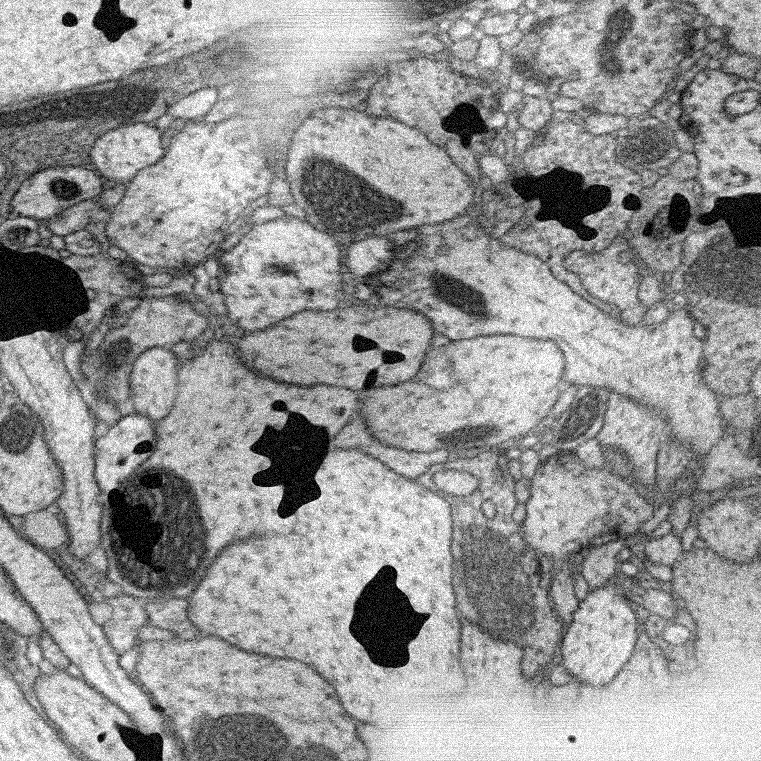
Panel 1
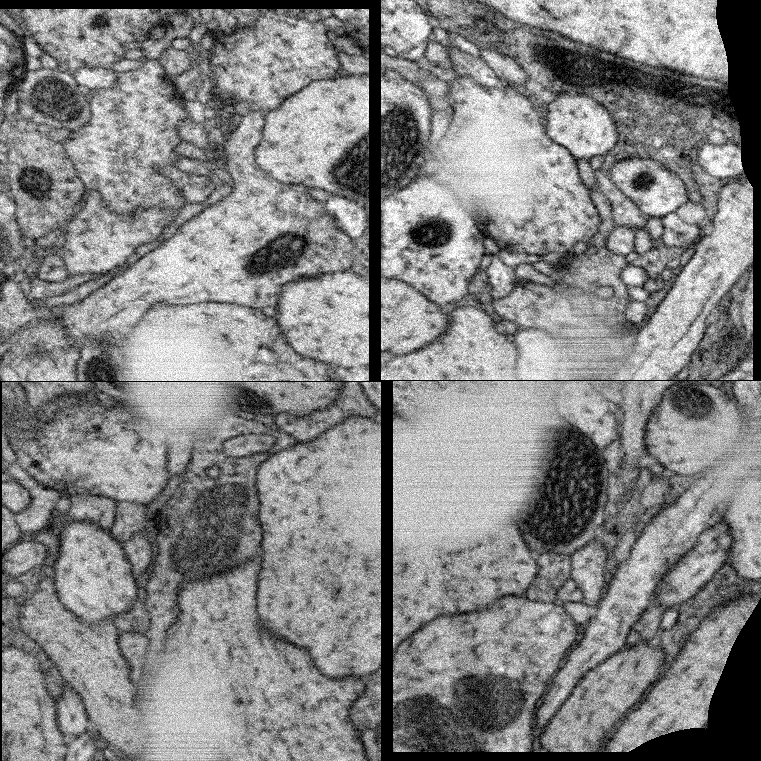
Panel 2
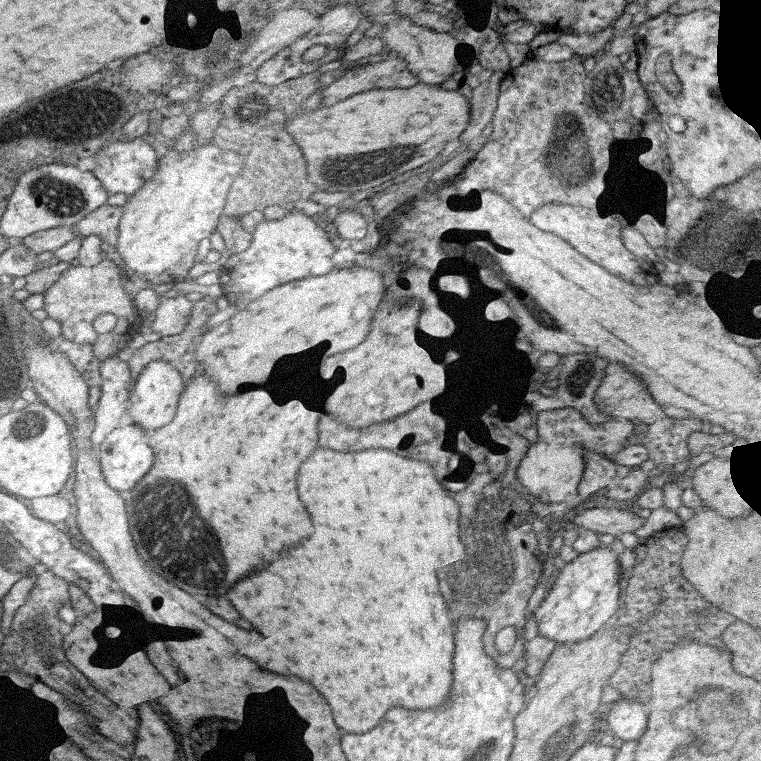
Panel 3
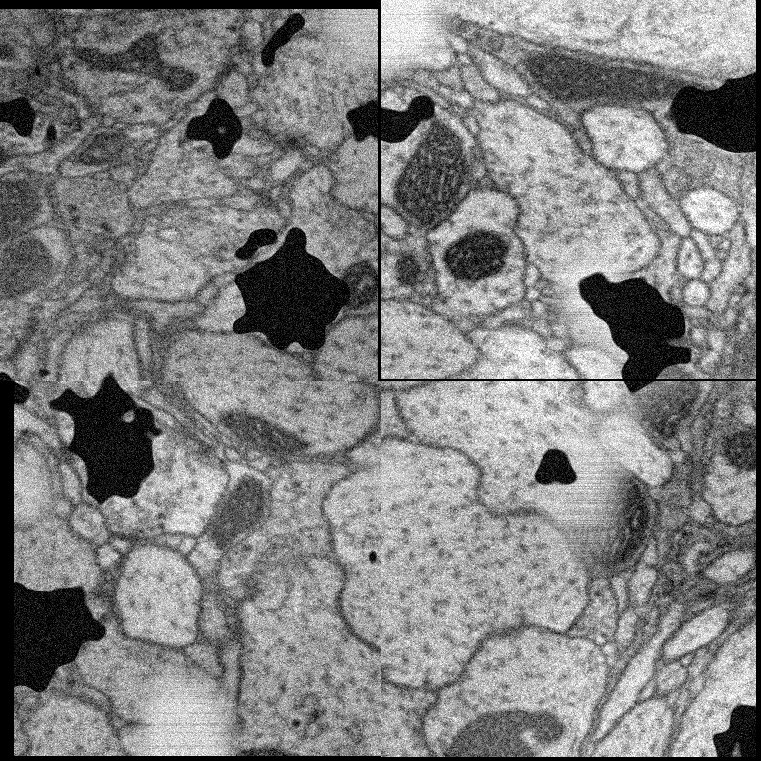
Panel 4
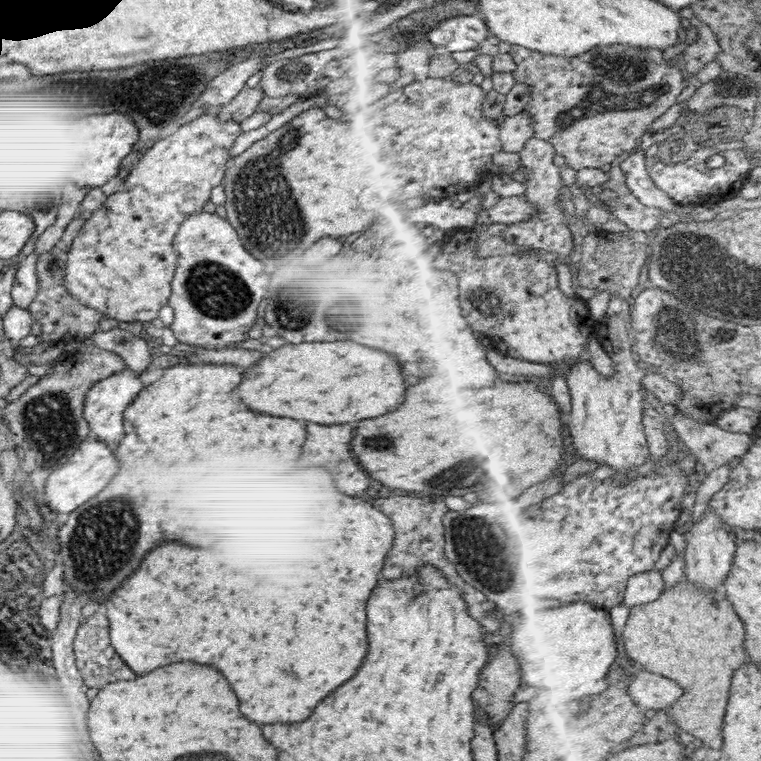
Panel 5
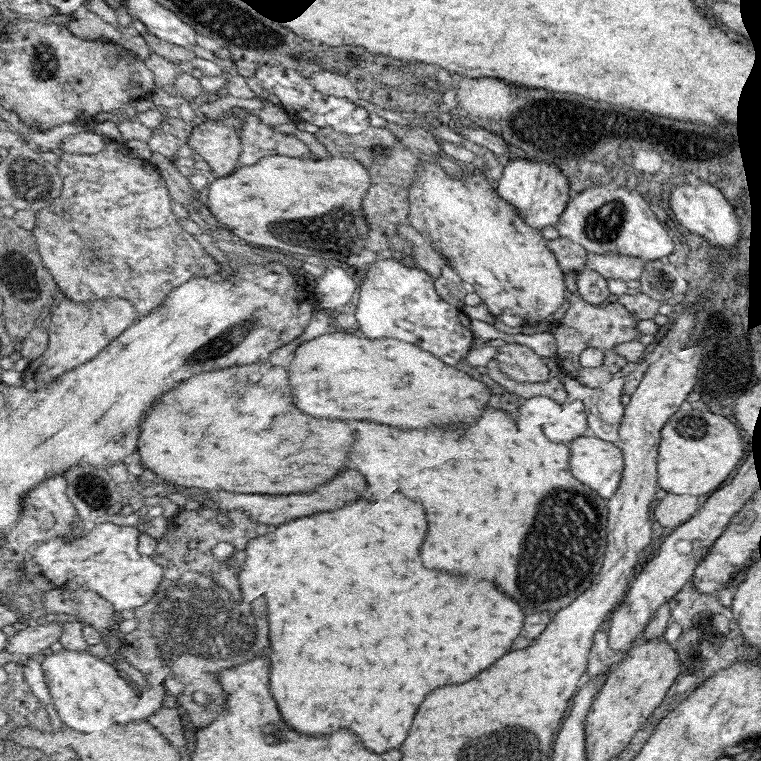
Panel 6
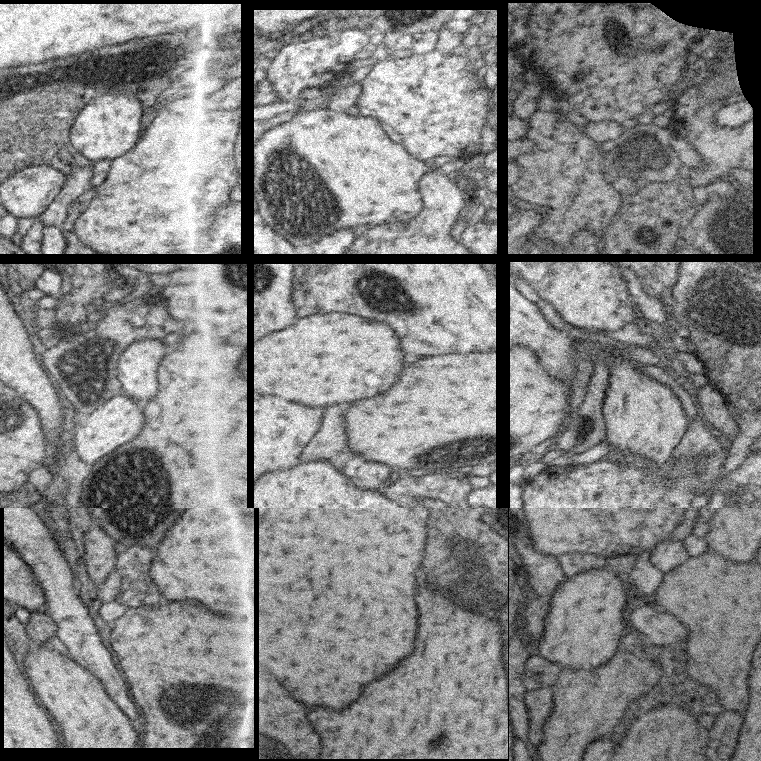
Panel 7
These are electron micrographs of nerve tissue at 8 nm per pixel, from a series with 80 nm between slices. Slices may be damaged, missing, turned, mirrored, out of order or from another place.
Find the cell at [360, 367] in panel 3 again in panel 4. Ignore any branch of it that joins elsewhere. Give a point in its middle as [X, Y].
[279, 396]

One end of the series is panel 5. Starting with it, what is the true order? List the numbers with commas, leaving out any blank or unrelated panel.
5, 4, 7, 2, 1, 6, 3

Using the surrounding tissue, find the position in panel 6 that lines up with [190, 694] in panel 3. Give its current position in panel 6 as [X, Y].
[537, 704]

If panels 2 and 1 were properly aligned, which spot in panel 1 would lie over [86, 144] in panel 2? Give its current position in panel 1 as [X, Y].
[623, 182]

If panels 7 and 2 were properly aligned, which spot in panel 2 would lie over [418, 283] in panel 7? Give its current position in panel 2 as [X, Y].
[257, 234]

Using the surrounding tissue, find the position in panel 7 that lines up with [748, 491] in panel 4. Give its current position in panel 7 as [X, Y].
[0, 457]

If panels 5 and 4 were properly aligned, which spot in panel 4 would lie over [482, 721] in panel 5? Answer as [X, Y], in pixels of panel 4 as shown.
[227, 674]

